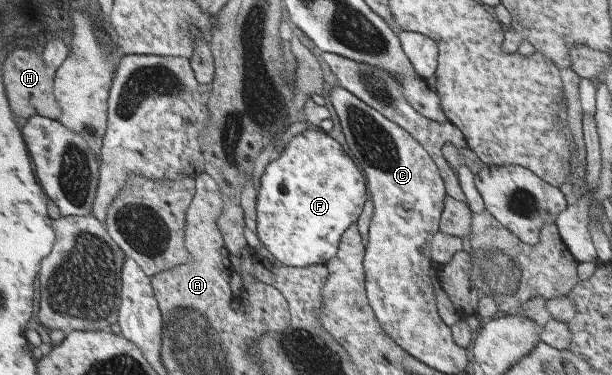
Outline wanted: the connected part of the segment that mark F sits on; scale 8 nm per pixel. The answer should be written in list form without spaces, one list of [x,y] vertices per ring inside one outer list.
[[[306,129],[292,137],[275,161],[267,163],[256,194],[256,236],[279,263],[304,268],[324,264],[335,255],[341,234],[353,221],[357,221],[363,203],[367,201],[365,179],[353,162],[345,155],[343,147],[335,139],[327,137],[323,130]]]

